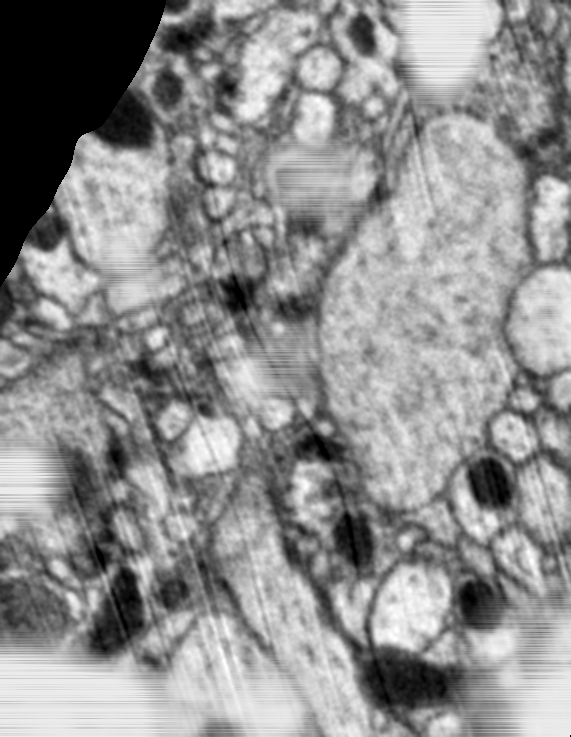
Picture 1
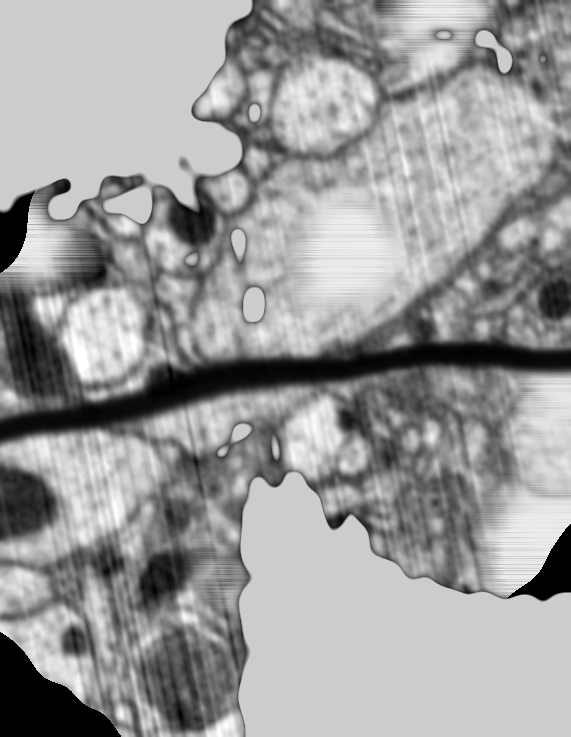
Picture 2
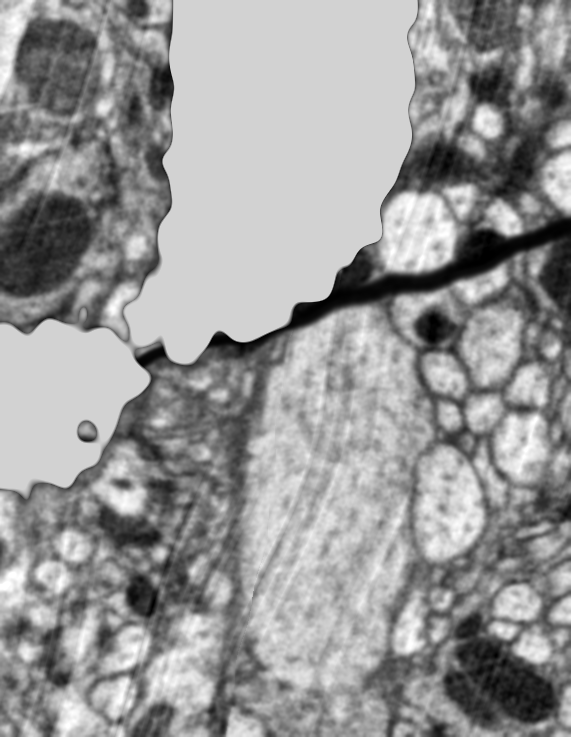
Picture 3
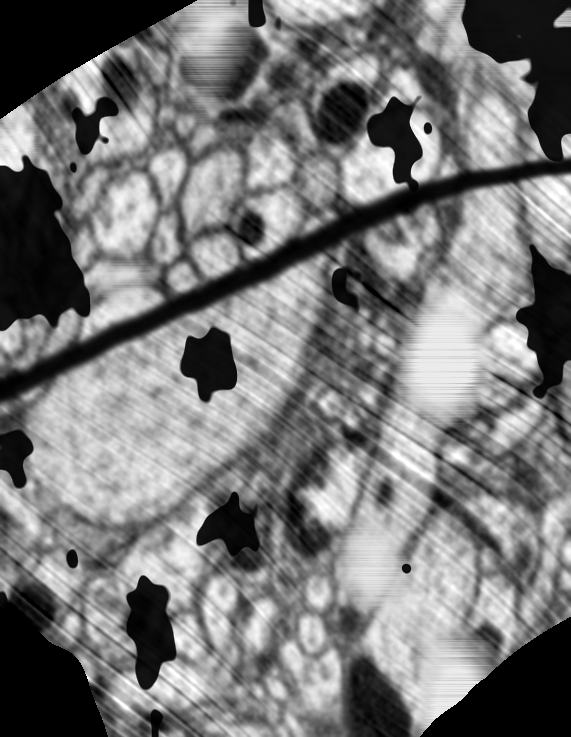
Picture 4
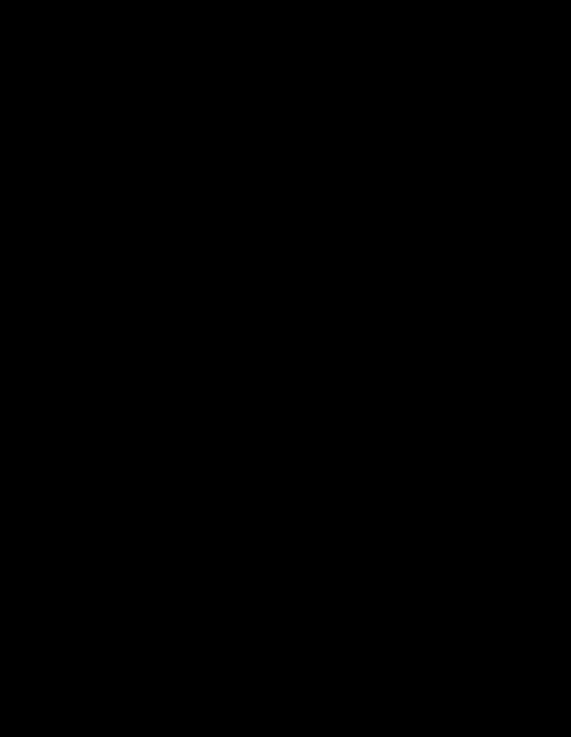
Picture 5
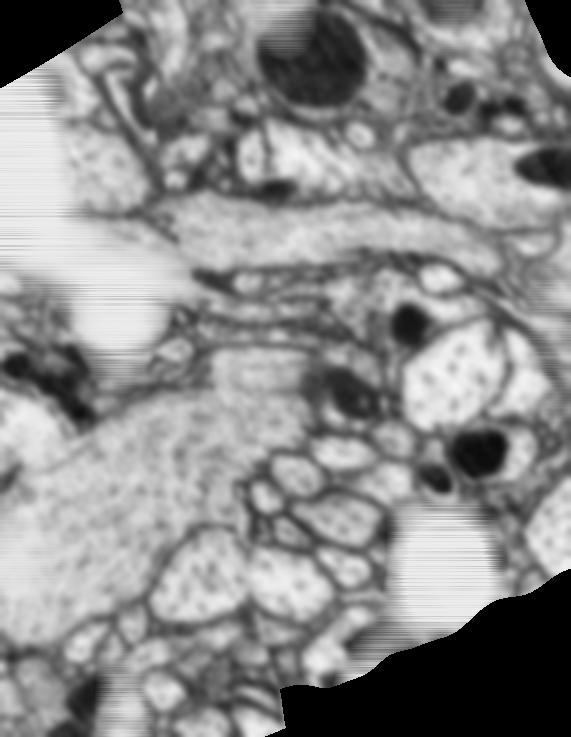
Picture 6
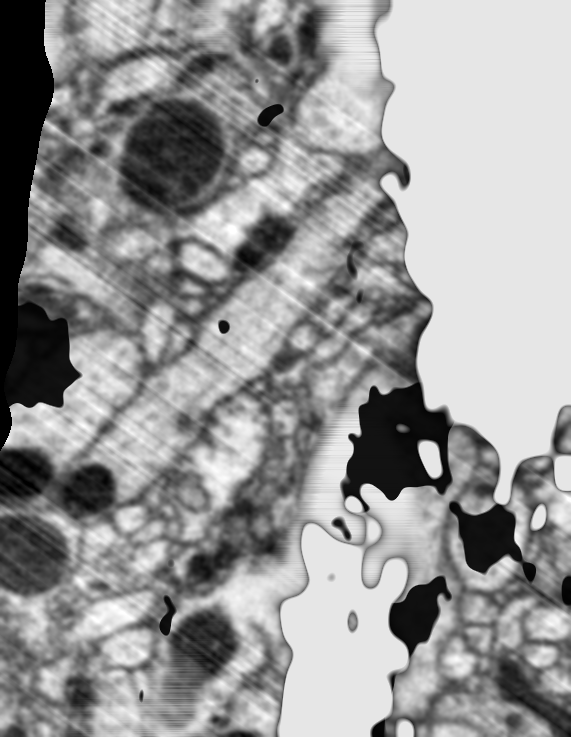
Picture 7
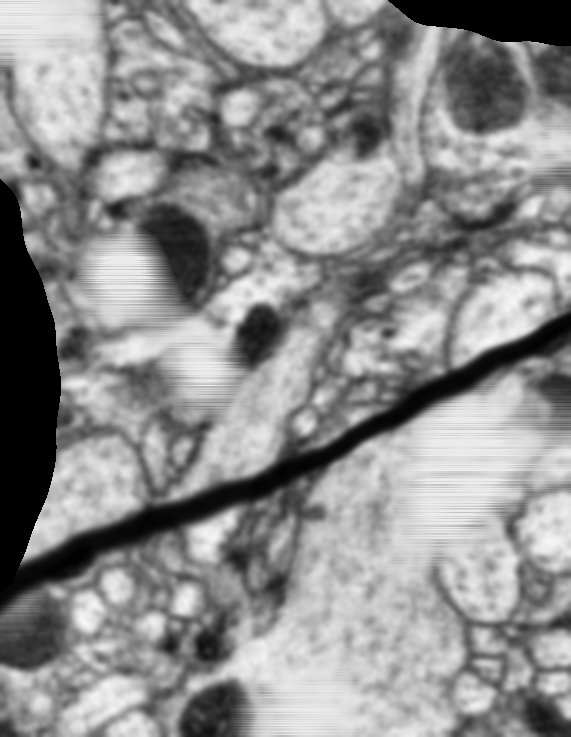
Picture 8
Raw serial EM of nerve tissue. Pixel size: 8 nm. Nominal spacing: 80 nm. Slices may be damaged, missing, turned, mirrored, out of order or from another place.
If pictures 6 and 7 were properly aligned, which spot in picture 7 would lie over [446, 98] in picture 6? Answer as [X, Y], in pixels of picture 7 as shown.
[275, 62]

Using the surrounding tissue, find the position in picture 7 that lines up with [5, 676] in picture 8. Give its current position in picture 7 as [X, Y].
[3, 602]

